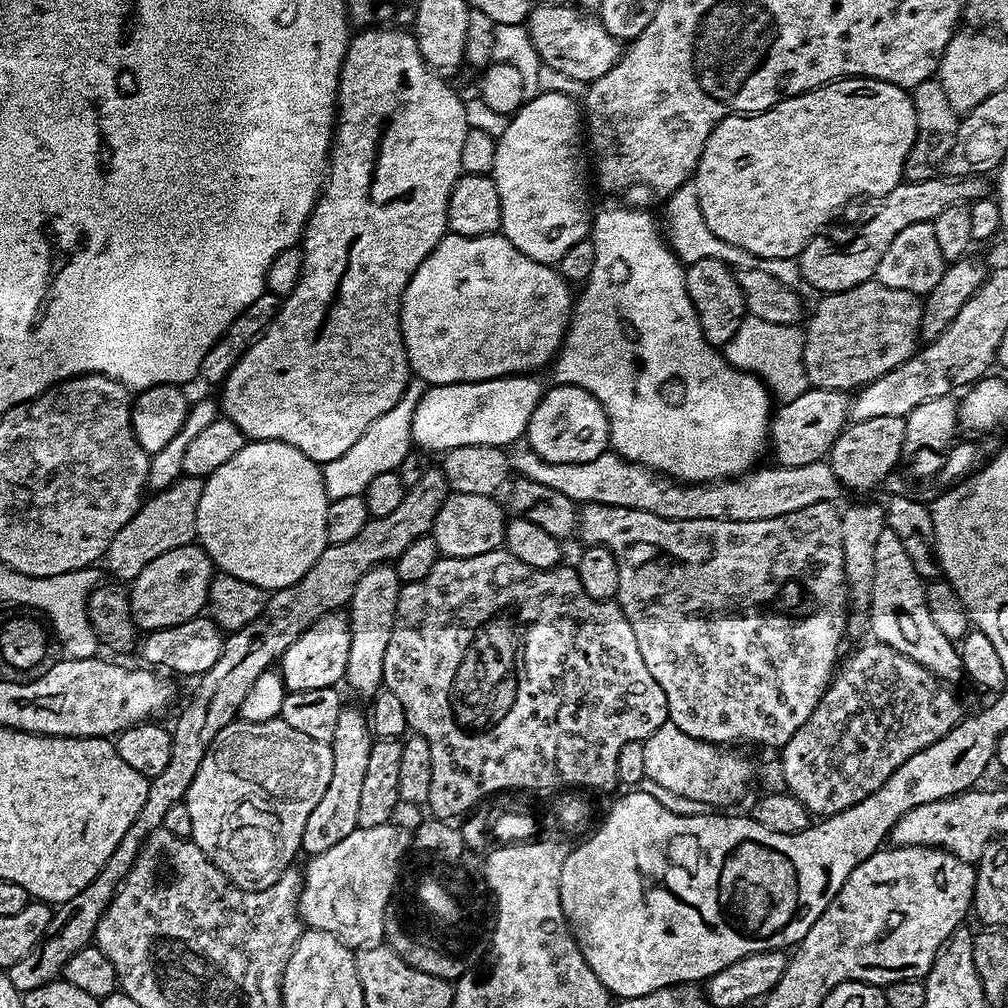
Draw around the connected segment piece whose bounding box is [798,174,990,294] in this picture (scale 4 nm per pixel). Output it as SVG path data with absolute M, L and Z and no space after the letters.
M937 174L932 180L904 180L898 186L894 186L894 190L890 190L888 196L879 201L880 209L861 226L860 233L845 248L839 248L838 245L831 244L824 237L824 234L813 236L812 241L800 251L798 257L801 281L804 284L808 283L812 288L817 288L817 293L827 294L829 292L850 290L862 282L873 279L878 270L878 262L882 262L882 254L886 254L886 246L890 246L890 242L894 242L894 238L898 238L900 231L906 230L906 226L917 224L918 222L932 223L933 220L938 218L938 214L942 214L942 210L946 210L952 204L981 200L982 197L989 195L990 192L989 181L988 184L986 181L987 179L984 176L945 178L940 174Z

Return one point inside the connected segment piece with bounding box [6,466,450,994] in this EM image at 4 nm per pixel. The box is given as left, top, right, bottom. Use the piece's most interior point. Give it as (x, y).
(328, 586)

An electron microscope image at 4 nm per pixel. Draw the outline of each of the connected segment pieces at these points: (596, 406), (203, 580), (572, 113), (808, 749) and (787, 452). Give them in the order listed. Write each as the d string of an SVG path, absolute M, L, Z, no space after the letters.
M556 384L533 408L531 405L526 416L526 444L534 450L534 454L538 454L538 458L546 462L594 462L594 458L610 448L604 408L587 388Z
M191 543L175 550L166 550L136 580L130 584L132 618L137 629L145 633L160 628L172 628L199 615L207 605L209 586L216 568L208 554L198 544Z
M541 90L525 99L523 106L509 119L505 132L497 139L494 170L490 175L498 186L502 202L502 235L514 242L522 254L534 258L539 264L556 266L575 244L583 240L585 243L594 219L594 208L588 205L590 160L586 155L581 105L577 101L575 104L566 93Z
M869 642L861 643L859 647L857 647L861 648L849 658L848 665L844 668L844 673L842 673L842 668L839 675L832 680L828 689L824 691L824 697L818 702L818 706L812 711L810 718L783 744L782 751L778 756L782 766L782 773L785 774L787 791L805 807L807 812L816 818L833 816L842 810L846 810L850 806L854 806L858 802L862 802L862 798L866 798L874 790L878 790L878 788L886 782L886 778L890 778L890 774L894 774L894 770L898 770L898 766L902 766L902 762L906 762L906 758L918 754L918 750L930 746L935 740L941 740L941 738L943 738L950 729L955 728L962 719L960 700L948 689L951 687L949 687L945 681L937 680L933 672L926 670L922 666L918 666L918 662L914 662L910 658L898 654L890 646L879 642L868 643Z
M813 387L785 401L782 408L775 411L769 425L769 445L771 451L775 452L775 463L790 468L823 461L831 453L833 442L847 427L851 401L847 391Z

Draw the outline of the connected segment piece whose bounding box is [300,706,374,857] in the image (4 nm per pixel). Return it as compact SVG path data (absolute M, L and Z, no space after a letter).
M341 707L338 714L338 726L332 739L334 754L334 771L330 777L330 786L326 786L326 794L318 801L318 806L306 818L306 830L302 830L301 849L309 857L330 850L330 846L338 846L346 834L350 834L358 826L358 802L362 795L362 782L366 778L366 765L370 759L370 750L374 743L370 731L370 720L356 708Z

